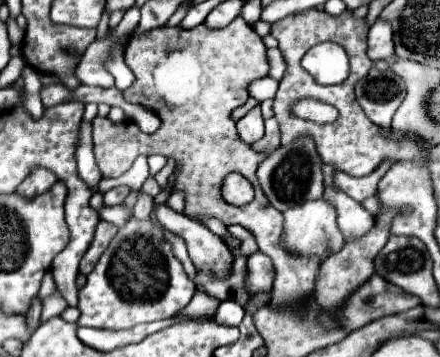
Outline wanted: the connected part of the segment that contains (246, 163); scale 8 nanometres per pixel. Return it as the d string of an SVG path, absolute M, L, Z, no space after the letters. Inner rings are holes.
M236 17L224 29L208 29L204 25L198 25L188 31L184 31L180 27L160 27L154 31L142 33L142 35L134 35L126 47L124 59L126 59L126 65L136 75L136 81L124 91L124 99L130 103L138 103L146 109L152 109L162 119L162 127L154 135L144 135L136 123L114 125L110 121L96 121L94 119L94 155L96 155L96 163L102 171L102 175L104 177L120 177L122 173L126 173L130 169L130 165L134 163L134 159L138 155L156 155L158 153L164 157L174 157L176 165L182 165L174 187L182 187L182 191L184 189L188 191L186 193L186 215L194 217L198 221L202 221L208 215L214 215L226 227L242 225L242 227L250 229L252 235L256 237L258 249L274 261L274 267L276 267L276 279L274 279L274 287L272 287L274 303L294 303L294 299L298 299L298 295L306 295L306 291L314 291L314 275L318 271L320 259L306 257L306 255L288 257L286 249L282 247L284 217L278 209L274 209L268 203L266 195L260 189L258 177L256 177L258 165L268 156L254 151L252 145L244 143L240 139L240 135L236 135L236 123L230 119L230 111L248 99L246 85L254 79L268 75L268 71L270 71L270 67L268 67L270 63L266 57L266 45L264 45L262 37L256 35L256 31L252 27L248 27L242 17ZM232 171L238 171L240 175L244 175L252 183L252 187L256 189L256 197L248 205L242 205L242 207L228 205L220 195L222 179Z

